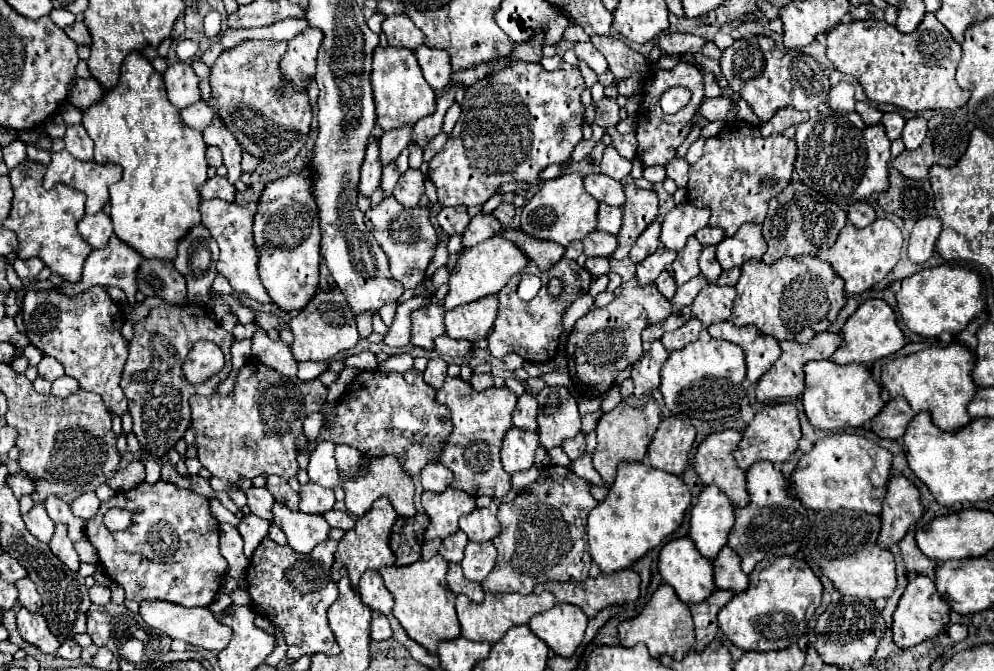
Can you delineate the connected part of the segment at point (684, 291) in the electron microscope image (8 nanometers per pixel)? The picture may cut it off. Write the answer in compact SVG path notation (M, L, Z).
M702 274L694 276L694 278L690 278L686 284L682 284L682 286L676 290L674 298L670 300L670 302L672 302L674 312L676 312L676 310L680 310L682 306L690 306L690 304L692 304L692 300L696 298L696 294L698 294L706 284L708 284L708 280L706 280Z

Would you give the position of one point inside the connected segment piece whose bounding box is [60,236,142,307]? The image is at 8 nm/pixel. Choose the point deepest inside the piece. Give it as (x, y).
(118, 268)

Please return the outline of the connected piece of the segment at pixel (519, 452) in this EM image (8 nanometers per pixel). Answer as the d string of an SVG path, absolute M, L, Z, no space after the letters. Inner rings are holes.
M510 428L502 440L500 458L508 474L526 470L534 464L534 450L538 448L538 434L530 430Z

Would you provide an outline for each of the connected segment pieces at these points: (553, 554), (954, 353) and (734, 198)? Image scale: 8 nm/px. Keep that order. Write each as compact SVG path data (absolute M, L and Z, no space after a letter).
M544 466L540 470L540 476L536 482L526 486L524 490L518 492L518 496L502 504L498 508L498 520L502 524L500 534L492 540L494 546L498 548L498 558L494 570L488 574L488 578L482 582L486 592L520 592L520 594L530 594L536 584L546 582L548 578L556 580L572 580L572 582L582 582L588 578L588 570L592 564L592 558L588 554L588 542L586 542L586 516L590 510L598 504L598 500L590 492L590 482L576 476L570 468L562 466Z
M950 344L944 348L926 348L916 354L898 356L882 366L882 386L890 392L890 396L902 396L914 412L928 410L932 414L932 422L940 430L956 430L970 422L966 412L966 404L972 400L976 386L970 380L972 368L972 352L962 344Z
M726 122L718 136L706 140L704 156L690 166L690 180L686 186L688 200L694 206L712 210L710 226L724 228L726 236L736 234L736 230L746 222L764 222L768 200L790 182L794 162L794 140L784 138L782 134L762 138L756 126L748 122Z

